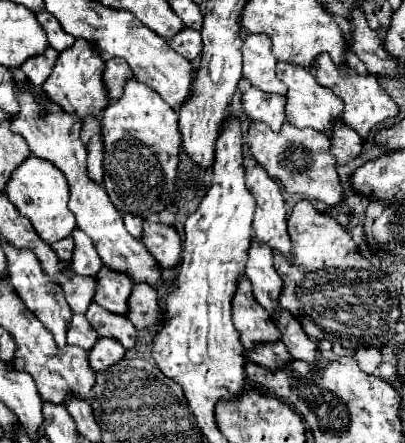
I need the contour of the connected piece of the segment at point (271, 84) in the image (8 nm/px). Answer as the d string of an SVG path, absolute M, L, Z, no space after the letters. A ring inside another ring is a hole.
M248 33L242 43L244 69L242 77L246 77L254 87L278 95L286 95L284 83L276 77L276 57L270 49L270 39L262 33Z

